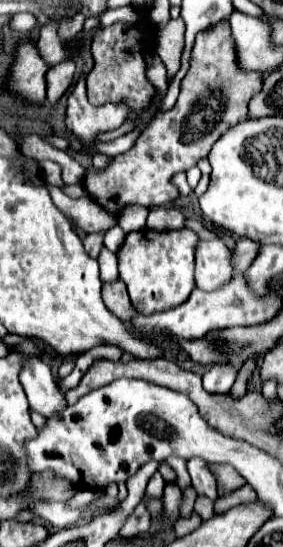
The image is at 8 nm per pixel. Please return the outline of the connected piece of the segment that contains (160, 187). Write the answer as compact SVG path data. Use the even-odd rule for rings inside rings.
M228 21L200 31L192 49L190 71L182 79L176 105L156 115L136 145L116 155L106 169L96 169L94 165L86 169L82 181L90 199L114 217L128 205L160 207L174 201L180 193L176 185L172 185L172 177L180 171L188 171L200 159L206 159L220 135L248 115L248 101L260 91L260 81L262 73L244 73L236 67L234 39Z

